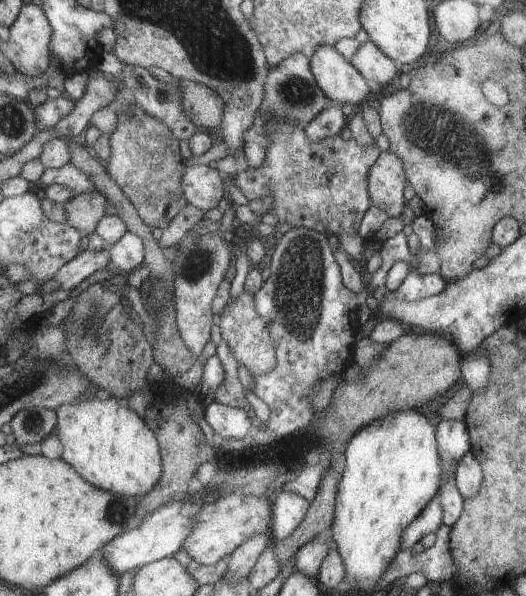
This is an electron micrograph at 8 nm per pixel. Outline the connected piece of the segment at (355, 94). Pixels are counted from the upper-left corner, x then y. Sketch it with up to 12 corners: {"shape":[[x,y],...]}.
{"shape":[[316,46],[308,66],[336,106],[360,106],[368,84],[334,46]]}

